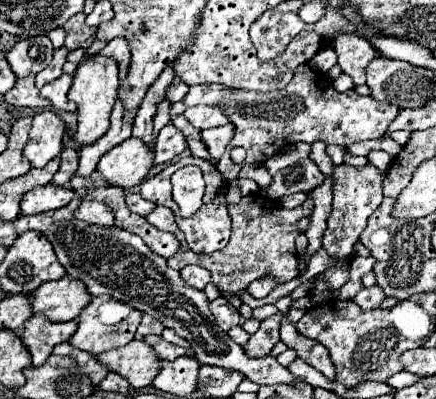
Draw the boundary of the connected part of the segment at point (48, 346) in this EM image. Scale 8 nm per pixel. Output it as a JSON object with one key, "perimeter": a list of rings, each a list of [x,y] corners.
{"perimeter":[[[35,313],[27,323],[25,323],[25,333],[23,333],[23,343],[27,345],[33,365],[39,367],[47,361],[51,355],[53,347],[69,341],[69,337],[77,331],[77,321],[69,323],[53,323],[47,317],[41,317]]]}

